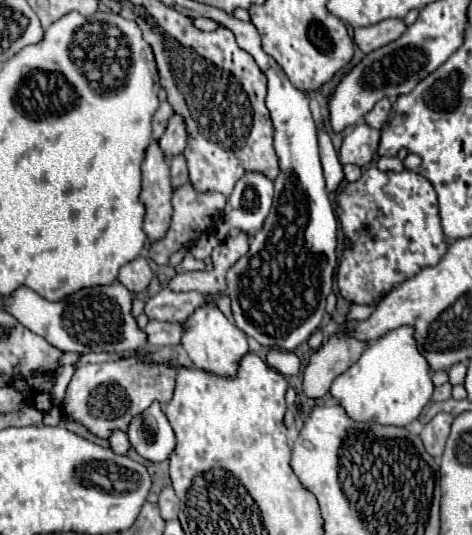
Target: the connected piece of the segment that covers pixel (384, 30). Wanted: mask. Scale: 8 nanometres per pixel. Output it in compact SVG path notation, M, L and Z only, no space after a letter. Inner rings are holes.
M388 18L366 28L356 28L354 42L364 54L368 54L398 40L404 32L406 32L406 24L400 18Z

